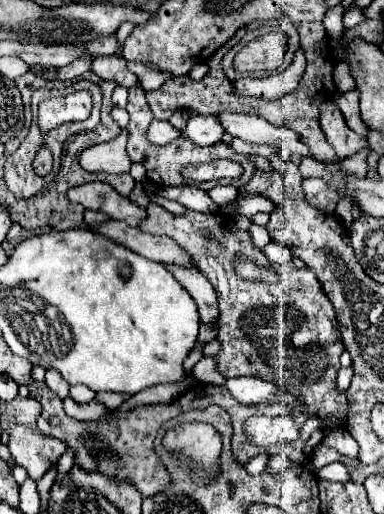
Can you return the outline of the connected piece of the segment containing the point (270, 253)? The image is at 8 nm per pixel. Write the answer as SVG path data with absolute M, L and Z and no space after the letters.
M269 240L269 244L263 248L263 254L275 264L289 264L293 260L291 250L287 246L277 246L275 240Z

